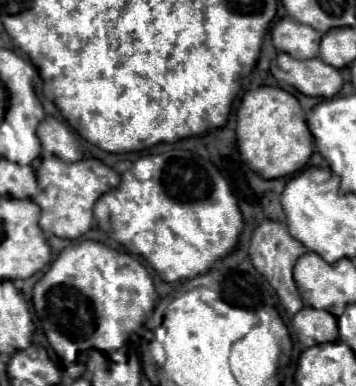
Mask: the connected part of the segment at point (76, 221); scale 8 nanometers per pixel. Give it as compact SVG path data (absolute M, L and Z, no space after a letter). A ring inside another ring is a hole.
M44 155L40 159L36 177L38 177L40 193L34 201L42 209L40 227L48 235L56 235L56 237L64 237L64 239L76 239L92 227L92 221L94 221L92 207L94 207L96 199L102 193L116 187L120 181L120 175L98 159L82 159L76 163L66 163L62 159L58 159L56 155Z

